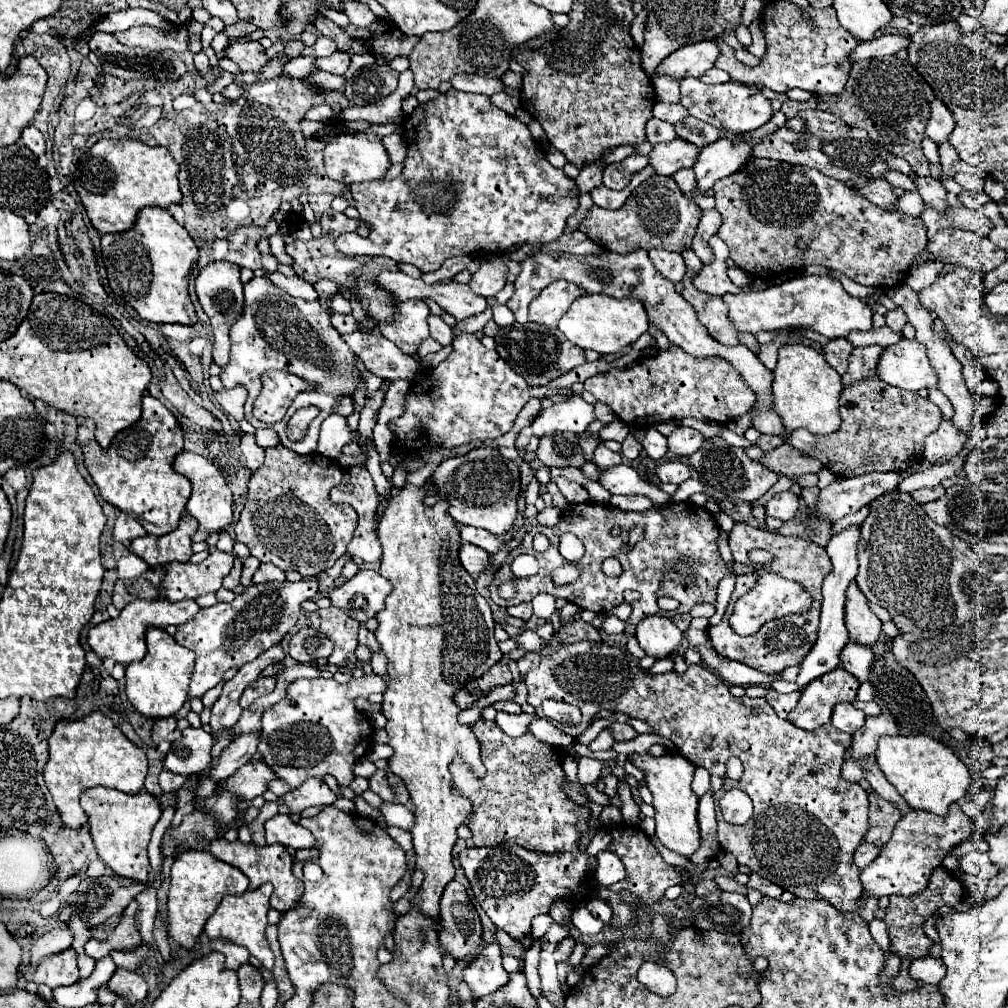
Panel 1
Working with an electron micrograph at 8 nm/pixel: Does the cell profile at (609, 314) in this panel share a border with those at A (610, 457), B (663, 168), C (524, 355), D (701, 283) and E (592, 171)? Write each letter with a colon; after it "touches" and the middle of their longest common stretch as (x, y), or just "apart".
A: apart
B: apart
C: touches (568, 339)
D: apart
E: apart

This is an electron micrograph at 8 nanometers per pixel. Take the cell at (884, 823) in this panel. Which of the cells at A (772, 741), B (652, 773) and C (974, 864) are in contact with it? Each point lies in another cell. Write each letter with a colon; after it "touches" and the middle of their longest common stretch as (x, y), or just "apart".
A: touches (868, 817)
B: apart
C: apart

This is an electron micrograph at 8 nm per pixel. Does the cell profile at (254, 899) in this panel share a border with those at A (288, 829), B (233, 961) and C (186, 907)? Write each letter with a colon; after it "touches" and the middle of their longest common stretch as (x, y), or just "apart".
A: apart
B: touches (234, 942)
C: touches (219, 903)

